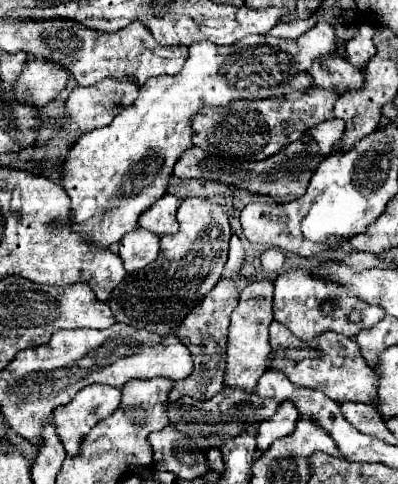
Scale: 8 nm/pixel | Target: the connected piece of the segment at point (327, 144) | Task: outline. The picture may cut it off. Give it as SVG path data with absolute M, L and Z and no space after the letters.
M333 118L333 120L317 124L317 128L309 128L309 132L305 132L305 134L311 136L319 144L321 156L329 156L335 142L341 140L343 132L345 132L345 122L339 118Z

